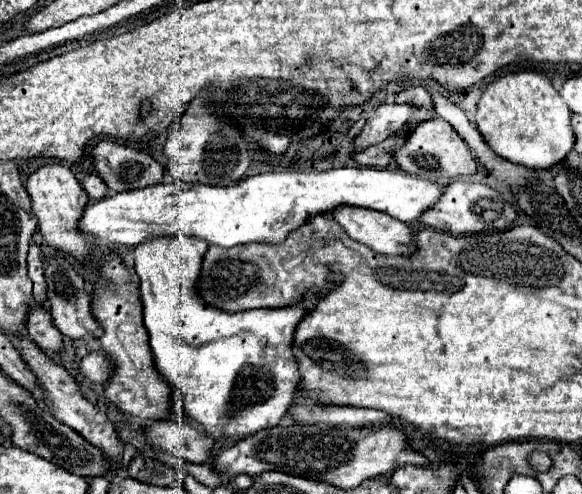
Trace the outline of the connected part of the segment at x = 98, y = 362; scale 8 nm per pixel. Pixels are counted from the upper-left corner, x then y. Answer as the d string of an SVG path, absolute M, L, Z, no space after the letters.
M90 352L84 356L78 364L78 372L92 384L104 384L110 374L110 360L108 356L102 356L100 352Z

